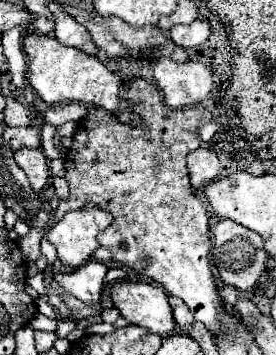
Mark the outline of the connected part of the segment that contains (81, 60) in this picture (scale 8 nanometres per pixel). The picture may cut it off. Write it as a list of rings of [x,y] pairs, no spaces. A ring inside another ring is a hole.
[[[27,34],[23,38],[23,50],[27,54],[27,80],[33,90],[45,100],[47,104],[65,104],[65,102],[79,102],[79,104],[93,104],[107,112],[115,112],[121,104],[119,100],[119,78],[105,68],[105,64],[89,56],[77,48],[63,46],[57,38],[47,34]]]

